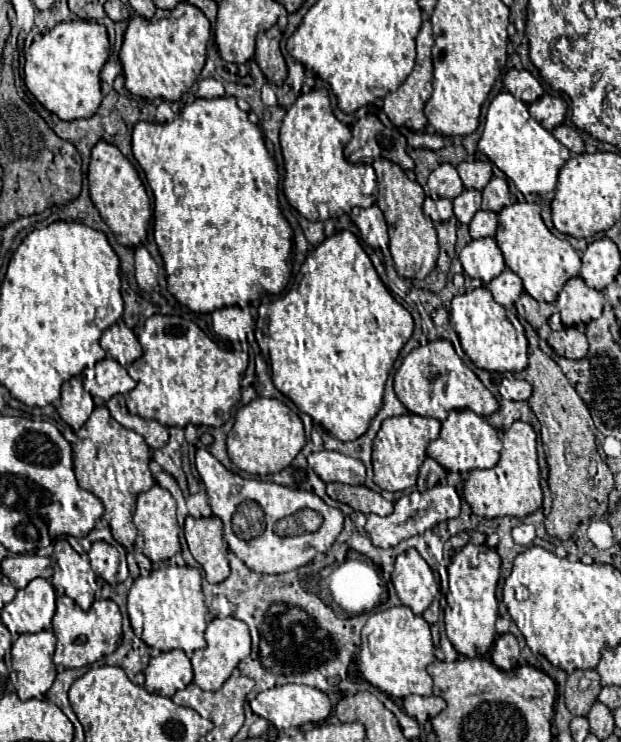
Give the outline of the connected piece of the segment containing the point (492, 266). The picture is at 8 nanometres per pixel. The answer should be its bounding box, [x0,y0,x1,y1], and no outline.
[460,238,506,284]

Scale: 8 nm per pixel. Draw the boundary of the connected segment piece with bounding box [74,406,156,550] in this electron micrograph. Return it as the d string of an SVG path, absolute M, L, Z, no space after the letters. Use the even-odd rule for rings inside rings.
M106 406L95 407L92 418L78 430L78 442L74 446L74 472L78 486L96 494L104 504L104 520L108 522L112 536L126 550L132 550L137 529L132 522L136 510L136 498L140 492L150 490L156 482L148 468L152 458L146 440L120 426L108 412Z

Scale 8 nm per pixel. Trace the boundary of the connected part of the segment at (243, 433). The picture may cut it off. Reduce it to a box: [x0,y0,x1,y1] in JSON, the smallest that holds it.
[228,398,304,476]

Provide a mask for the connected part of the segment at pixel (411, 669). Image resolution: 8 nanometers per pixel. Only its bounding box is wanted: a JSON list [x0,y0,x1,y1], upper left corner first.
[360,606,434,698]

